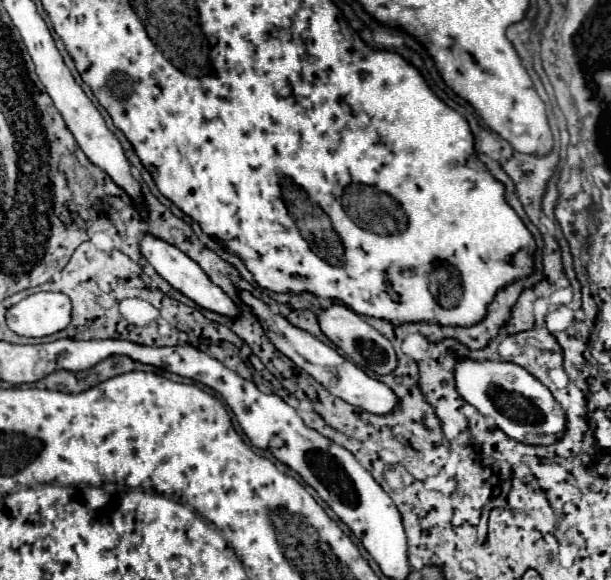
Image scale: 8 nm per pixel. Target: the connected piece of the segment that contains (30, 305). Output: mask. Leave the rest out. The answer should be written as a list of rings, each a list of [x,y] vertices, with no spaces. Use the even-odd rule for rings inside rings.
[[[34,293],[12,305],[6,313],[8,327],[24,337],[46,337],[70,325],[72,303],[64,293]]]

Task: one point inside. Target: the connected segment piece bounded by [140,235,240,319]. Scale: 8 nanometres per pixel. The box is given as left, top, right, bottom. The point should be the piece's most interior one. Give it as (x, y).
(181, 272)

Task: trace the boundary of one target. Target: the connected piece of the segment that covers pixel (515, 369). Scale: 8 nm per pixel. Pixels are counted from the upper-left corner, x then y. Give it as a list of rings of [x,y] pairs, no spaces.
[[[468,361],[454,365],[456,389],[482,415],[492,417],[496,425],[512,439],[526,445],[554,445],[564,437],[566,415],[554,413],[556,399],[550,389],[534,375],[514,363],[506,361]]]

